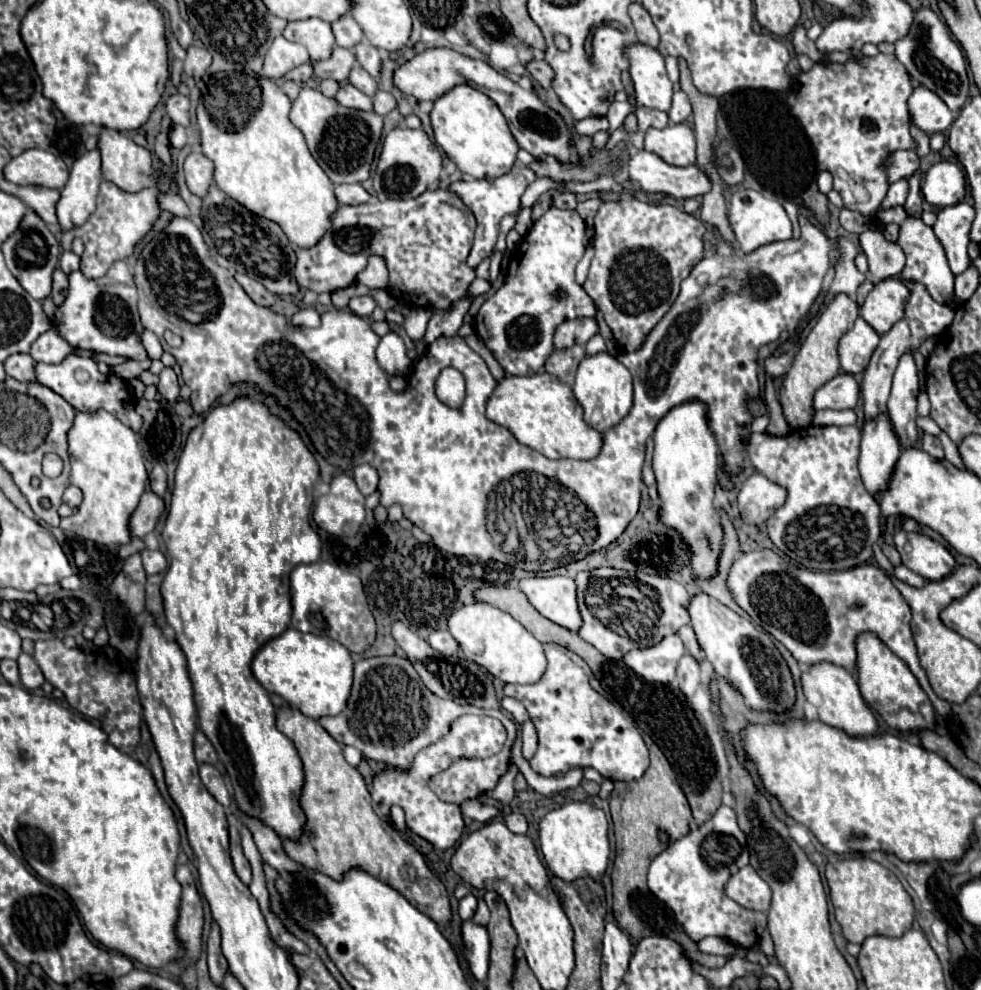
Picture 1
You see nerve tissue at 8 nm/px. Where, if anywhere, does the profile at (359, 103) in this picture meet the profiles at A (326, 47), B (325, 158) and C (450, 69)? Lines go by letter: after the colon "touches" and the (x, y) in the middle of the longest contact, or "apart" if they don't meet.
A: apart
B: touches (350, 107)
C: apart

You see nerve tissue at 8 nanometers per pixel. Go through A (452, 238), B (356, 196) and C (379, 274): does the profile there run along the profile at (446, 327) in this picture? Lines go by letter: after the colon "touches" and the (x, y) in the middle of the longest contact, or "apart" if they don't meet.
A: touches (449, 306)
B: apart
C: apart

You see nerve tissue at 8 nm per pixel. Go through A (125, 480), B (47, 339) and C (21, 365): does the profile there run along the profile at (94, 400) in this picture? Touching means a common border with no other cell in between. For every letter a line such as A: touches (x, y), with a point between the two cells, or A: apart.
A: touches (113, 415)
B: touches (54, 363)
C: touches (34, 372)

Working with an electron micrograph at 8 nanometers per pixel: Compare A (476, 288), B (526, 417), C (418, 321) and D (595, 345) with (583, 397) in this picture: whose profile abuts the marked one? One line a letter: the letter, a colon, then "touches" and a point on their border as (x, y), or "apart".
A: apart
B: touches (582, 413)
C: apart
D: touches (597, 353)

